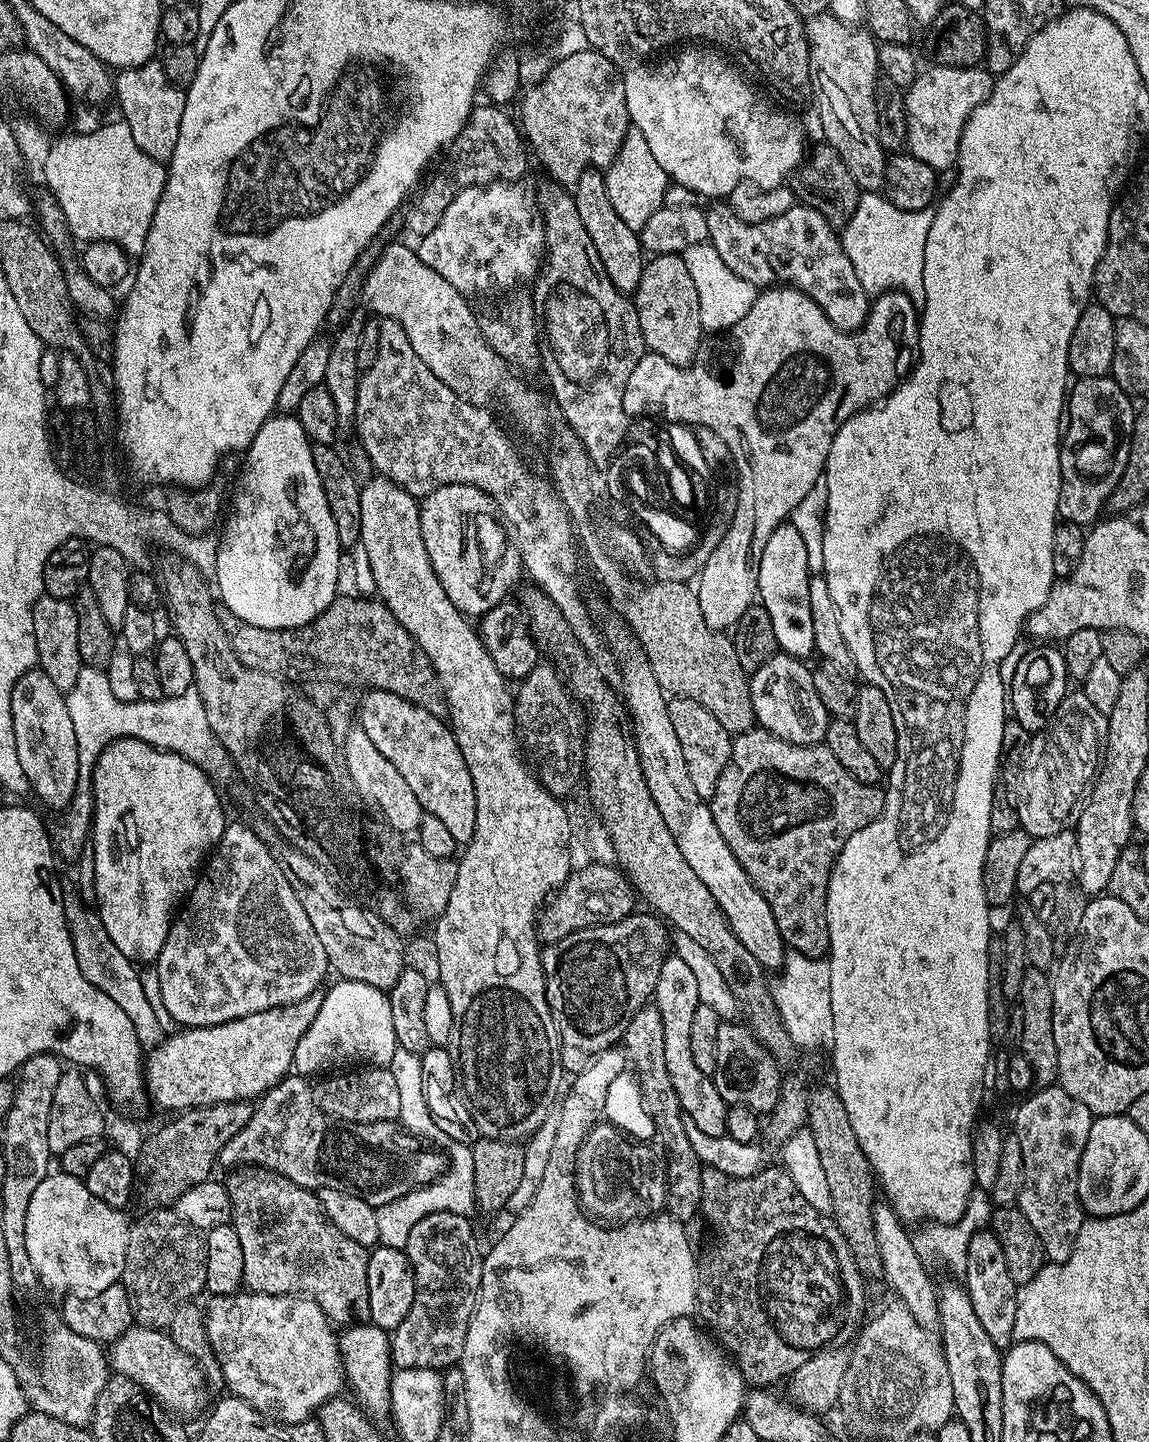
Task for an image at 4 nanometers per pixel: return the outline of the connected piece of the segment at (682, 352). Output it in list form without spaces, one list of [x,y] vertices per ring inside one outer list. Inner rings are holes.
[[[675,252],[665,256],[653,255],[645,263],[641,281],[634,293],[645,349],[666,358],[666,362],[681,366],[691,365],[697,359],[696,351],[700,348],[700,339],[705,339],[706,336],[698,310],[698,298],[701,295],[694,287],[694,278],[690,278],[690,270],[686,270],[683,255]]]

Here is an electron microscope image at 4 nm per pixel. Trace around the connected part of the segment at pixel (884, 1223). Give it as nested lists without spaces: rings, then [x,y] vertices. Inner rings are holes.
[[[877,1203],[872,1210],[874,1238],[878,1242],[878,1250],[880,1251],[882,1276],[885,1276],[892,1283],[893,1290],[900,1295],[897,1296],[899,1303],[906,1305],[910,1312],[914,1314],[914,1318],[918,1318],[918,1322],[924,1328],[935,1329],[940,1322],[938,1298],[936,1297],[937,1283],[932,1282],[926,1260],[914,1250],[905,1221],[901,1220],[900,1215],[897,1214],[891,1203],[883,1203]]]

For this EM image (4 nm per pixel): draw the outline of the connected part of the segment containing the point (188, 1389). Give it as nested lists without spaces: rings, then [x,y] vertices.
[[[143,1326],[127,1328],[117,1340],[111,1341],[110,1368],[115,1375],[133,1380],[173,1417],[185,1418],[184,1416],[192,1416],[195,1412],[205,1411],[206,1389],[202,1370],[198,1370],[194,1360],[182,1354],[178,1346],[174,1346],[167,1331]]]

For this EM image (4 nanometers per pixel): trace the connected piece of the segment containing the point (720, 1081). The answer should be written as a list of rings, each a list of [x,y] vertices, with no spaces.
[[[721,1022],[718,1026],[718,1058],[712,1075],[718,1094],[728,1105],[750,1106],[757,1114],[770,1114],[780,1101],[781,1065],[749,1029],[747,1023]]]

